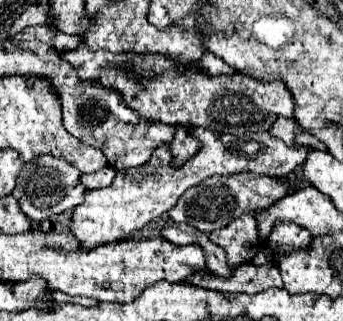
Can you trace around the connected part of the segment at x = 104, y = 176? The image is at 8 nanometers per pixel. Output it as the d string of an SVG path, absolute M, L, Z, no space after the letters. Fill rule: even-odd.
M107 165L105 169L101 169L101 171L97 171L97 173L83 175L83 181L85 181L85 183L89 183L89 181L97 181L97 187L105 187L105 185L109 185L109 181L115 179L115 175L117 175L117 171L115 171L113 167Z

